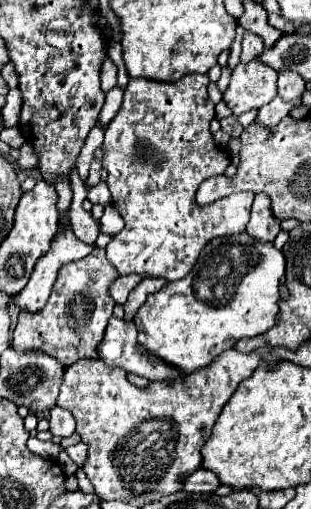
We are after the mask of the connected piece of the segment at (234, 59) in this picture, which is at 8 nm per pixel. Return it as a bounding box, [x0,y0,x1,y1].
[227,25,245,71]

